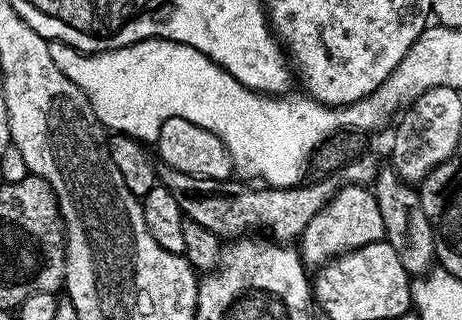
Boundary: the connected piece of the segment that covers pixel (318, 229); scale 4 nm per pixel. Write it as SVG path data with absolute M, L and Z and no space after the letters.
M347 184L341 191L323 207L305 226L301 239L297 247L299 255L302 256L304 265L308 269L318 270L323 267L329 260L335 259L336 256L343 256L347 252L353 251L366 244L372 244L385 237L385 222L381 220L381 206L377 206L377 198L370 187L361 184Z

